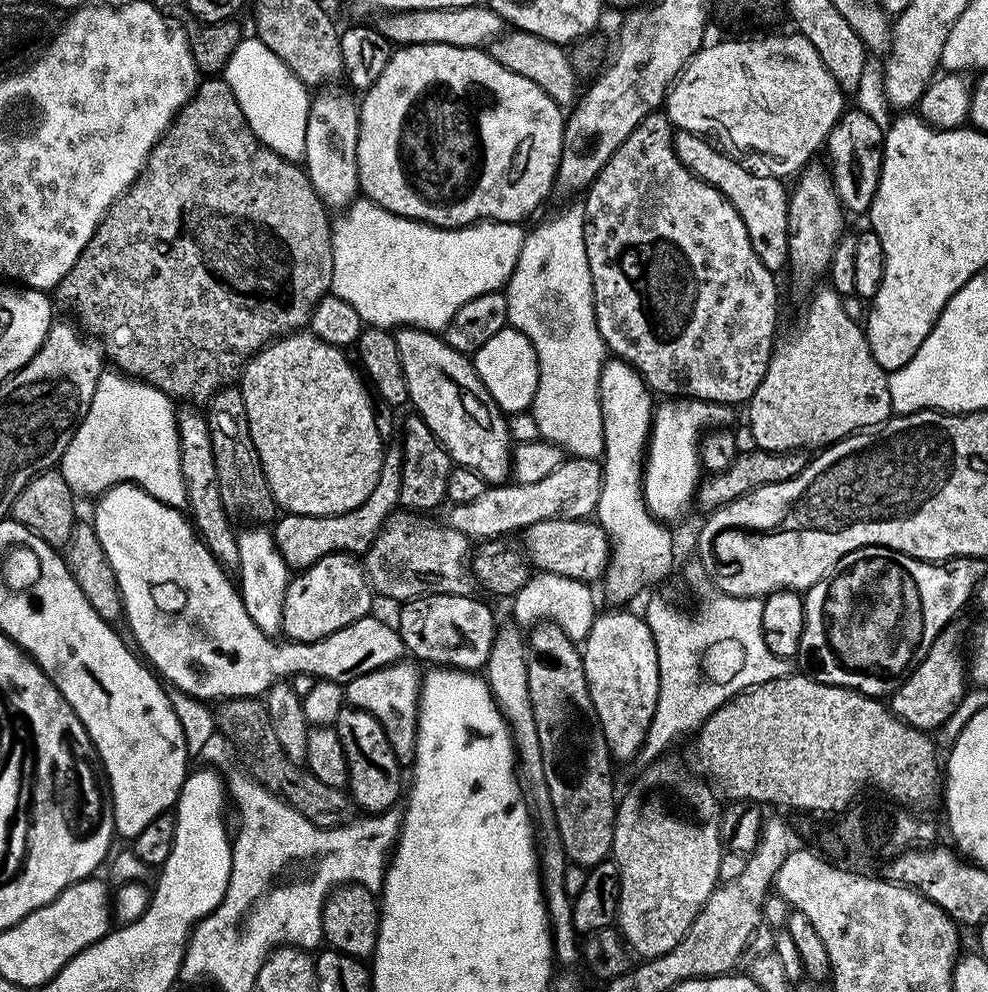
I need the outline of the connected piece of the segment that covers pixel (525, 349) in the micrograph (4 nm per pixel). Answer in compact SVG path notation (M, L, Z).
M511 326L501 329L473 354L472 361L492 399L504 413L523 412L531 407L536 397L540 371L537 366L537 352L524 334Z

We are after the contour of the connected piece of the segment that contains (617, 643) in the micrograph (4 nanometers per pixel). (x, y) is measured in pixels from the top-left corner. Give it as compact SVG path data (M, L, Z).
M628 610L601 611L596 621L590 626L590 634L582 642L584 673L590 690L590 702L594 702L594 710L600 719L602 734L617 761L632 760L641 755L641 748L646 742L650 730L651 719L654 718L655 707L659 698L659 666L658 650L655 649L654 636L645 617L635 616Z

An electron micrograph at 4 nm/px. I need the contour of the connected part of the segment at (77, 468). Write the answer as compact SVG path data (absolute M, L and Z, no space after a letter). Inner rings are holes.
M105 369L96 383L90 410L75 432L72 445L64 452L58 470L72 492L78 496L88 494L94 498L103 495L116 483L135 483L164 505L183 509L187 505L188 496L181 472L176 415L175 403L164 392L119 371Z

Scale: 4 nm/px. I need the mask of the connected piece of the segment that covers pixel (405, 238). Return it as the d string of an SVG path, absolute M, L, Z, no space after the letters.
M369 203L368 208L356 208L352 206L347 209L345 220L336 222L332 229L332 257L334 258L334 270L332 271L331 295L342 298L346 302L350 302L350 306L354 306L354 310L358 310L361 321L365 325L374 328L387 328L396 330L401 326L409 328L422 328L427 332L443 333L458 310L470 302L472 299L478 298L487 292L498 292L503 289L512 277L512 272L516 269L518 258L521 256L522 246L527 236L523 225L515 221L479 221L475 224L468 224L465 228L436 228L432 224L423 224L421 220L408 220L404 216L398 216L395 212L387 212L384 208L380 208L377 204Z

